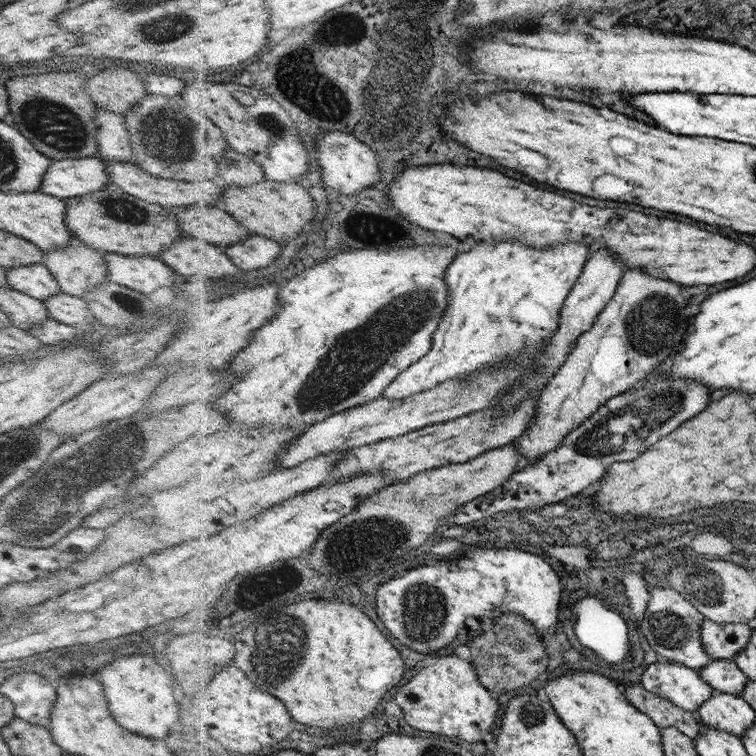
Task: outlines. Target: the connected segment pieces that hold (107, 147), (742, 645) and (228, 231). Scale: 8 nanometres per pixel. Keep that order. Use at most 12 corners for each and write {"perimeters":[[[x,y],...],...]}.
{"perimeters":[[[99,109],[97,143],[105,160],[134,158],[125,116]],[[705,618],[703,646],[713,660],[734,660],[751,642],[746,624]],[[222,206],[173,211],[184,235],[221,248],[252,235]]]}

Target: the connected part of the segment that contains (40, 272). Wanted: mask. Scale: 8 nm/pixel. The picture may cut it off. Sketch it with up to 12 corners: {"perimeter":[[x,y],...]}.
{"perimeter":[[42,263],[5,270],[10,288],[42,301],[61,292]]}

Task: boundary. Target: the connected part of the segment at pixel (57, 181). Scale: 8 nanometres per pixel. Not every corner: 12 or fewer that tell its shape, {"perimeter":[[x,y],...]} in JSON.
{"perimeter":[[96,156],[51,161],[39,190],[64,200],[109,182]]}

